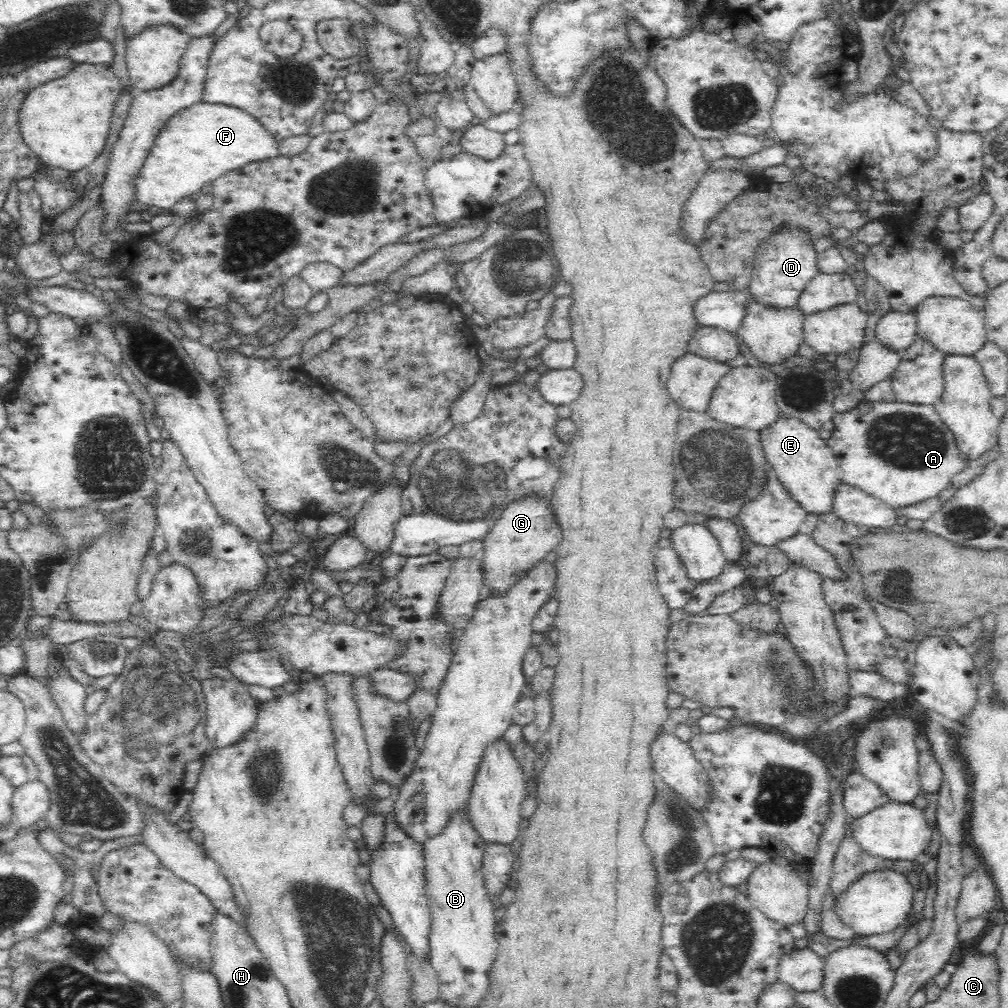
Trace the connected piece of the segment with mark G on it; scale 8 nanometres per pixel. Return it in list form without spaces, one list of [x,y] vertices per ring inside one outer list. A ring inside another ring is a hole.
[[[528,492],[520,498],[510,500],[484,539],[482,554],[488,570],[484,593],[492,589],[494,592],[505,589],[516,573],[524,572],[526,568],[544,560],[547,554],[556,550],[562,538],[563,531],[555,514],[555,507],[543,492]]]

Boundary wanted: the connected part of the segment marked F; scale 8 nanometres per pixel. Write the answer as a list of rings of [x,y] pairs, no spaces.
[[[204,101],[172,114],[153,139],[146,158],[131,180],[131,188],[133,196],[143,205],[158,206],[166,211],[229,170],[279,156],[277,144],[249,114],[233,106]]]

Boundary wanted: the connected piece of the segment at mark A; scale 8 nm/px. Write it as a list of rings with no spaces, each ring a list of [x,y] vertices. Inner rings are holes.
[[[891,400],[890,402],[866,402],[861,401],[856,408],[844,413],[835,413],[832,416],[834,428],[831,431],[829,438],[829,445],[834,454],[837,456],[837,461],[842,470],[841,480],[851,486],[859,488],[863,492],[866,492],[869,496],[879,499],[884,502],[890,508],[898,508],[898,506],[908,506],[910,504],[916,504],[920,500],[926,500],[930,498],[938,497],[938,494],[942,490],[951,485],[951,479],[953,476],[960,472],[965,466],[964,456],[961,456],[957,452],[955,447],[955,440],[952,431],[937,417],[933,405],[917,405],[910,403],[901,403]]]

